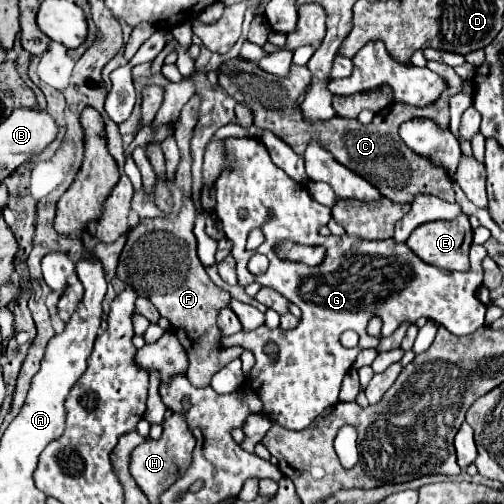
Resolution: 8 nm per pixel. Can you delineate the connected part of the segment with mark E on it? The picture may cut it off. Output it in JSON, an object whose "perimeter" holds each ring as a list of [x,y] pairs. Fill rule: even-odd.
{"perimeter":[[[462,213],[460,217],[452,219],[452,221],[434,221],[434,223],[426,223],[416,227],[406,245],[424,261],[430,263],[434,267],[440,269],[448,269],[448,271],[468,271],[470,263],[468,263],[468,251],[472,245],[472,227],[468,223],[468,217]]]}

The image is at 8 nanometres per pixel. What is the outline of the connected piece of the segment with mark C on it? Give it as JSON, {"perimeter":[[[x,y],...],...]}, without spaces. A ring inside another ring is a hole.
{"perimeter":[[[234,57],[222,63],[216,73],[218,73],[218,85],[224,89],[224,93],[228,93],[240,105],[246,105],[252,111],[254,125],[260,129],[270,129],[274,135],[286,141],[296,155],[304,155],[308,143],[318,141],[324,149],[328,149],[334,155],[338,163],[362,175],[366,181],[378,187],[384,197],[392,199],[394,203],[412,203],[414,197],[422,193],[436,195],[444,201],[454,201],[454,189],[448,175],[444,181],[444,171],[440,167],[434,167],[432,161],[420,157],[414,151],[408,153],[408,147],[398,135],[398,125],[414,117],[430,117],[438,121],[442,127],[448,127],[448,97],[460,93],[464,79],[458,77],[454,69],[442,61],[428,61],[426,67],[438,73],[440,77],[444,77],[446,91],[426,107],[414,107],[396,101],[390,107],[376,113],[372,123],[368,125],[362,125],[358,119],[344,119],[344,117],[332,117],[328,121],[306,121],[302,109],[298,107],[298,97],[304,93],[306,85],[310,83],[308,67],[292,65],[288,77],[274,77],[272,73],[260,69],[258,63],[242,57]]]}

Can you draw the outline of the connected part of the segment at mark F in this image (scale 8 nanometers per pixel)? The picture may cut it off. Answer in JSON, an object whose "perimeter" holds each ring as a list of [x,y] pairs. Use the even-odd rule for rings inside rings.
{"perimeter":[[[192,97],[184,107],[174,123],[174,135],[180,147],[180,165],[176,167],[172,183],[182,189],[182,209],[176,215],[162,215],[154,219],[142,219],[134,229],[128,231],[128,239],[124,245],[124,251],[118,261],[118,277],[130,285],[136,295],[146,297],[152,301],[152,305],[158,309],[162,317],[170,321],[170,329],[182,343],[182,347],[188,353],[188,379],[196,387],[210,385],[210,379],[216,371],[220,371],[224,365],[228,365],[232,359],[240,357],[240,347],[224,347],[220,345],[220,329],[216,325],[216,315],[222,307],[230,303],[230,293],[216,287],[210,277],[204,271],[204,265],[200,263],[196,255],[196,237],[192,233],[194,229],[194,195],[192,195],[192,177],[190,177],[190,135],[192,127],[198,119],[198,97]],[[158,231],[158,249],[154,251],[154,245],[148,245],[148,233]]]}

